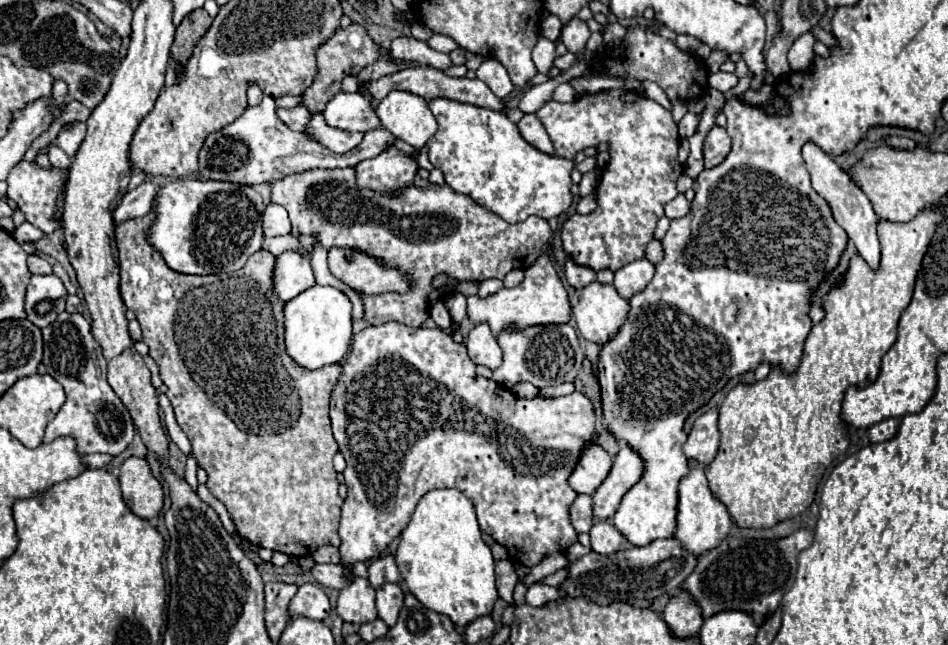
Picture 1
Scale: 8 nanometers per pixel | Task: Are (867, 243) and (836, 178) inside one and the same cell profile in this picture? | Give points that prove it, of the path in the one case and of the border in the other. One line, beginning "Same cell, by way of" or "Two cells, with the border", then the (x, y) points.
Same cell, by way of (864, 244), (857, 217)

